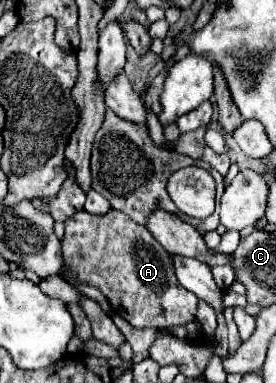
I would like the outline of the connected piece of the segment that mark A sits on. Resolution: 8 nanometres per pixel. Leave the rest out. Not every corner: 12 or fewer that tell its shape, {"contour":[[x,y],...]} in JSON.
{"contour":[[123,212],[65,222],[61,276],[135,328],[195,318],[169,252]]}

